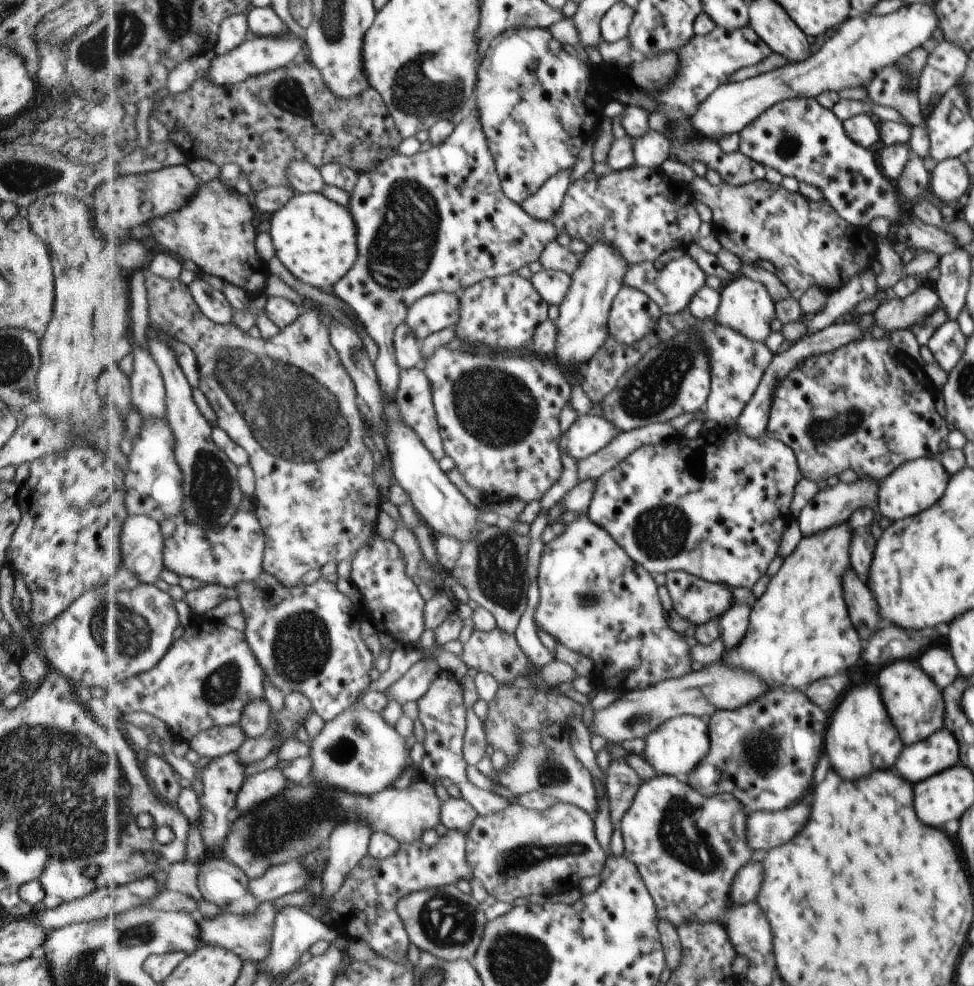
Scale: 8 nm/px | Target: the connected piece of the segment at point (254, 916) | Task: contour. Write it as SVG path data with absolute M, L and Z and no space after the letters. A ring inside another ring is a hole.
M263 903L247 915L223 913L214 919L205 919L198 916L200 939L202 940L200 946L219 945L220 947L231 949L234 953L238 953L244 961L261 963L272 951L276 914L275 904Z

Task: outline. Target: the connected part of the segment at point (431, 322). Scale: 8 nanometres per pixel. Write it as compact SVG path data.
M439 291L425 295L409 308L406 321L419 340L437 334L460 321L460 294Z

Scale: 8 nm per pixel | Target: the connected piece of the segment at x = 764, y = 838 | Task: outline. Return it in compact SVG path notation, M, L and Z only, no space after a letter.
M799 802L779 812L757 811L751 814L748 824L748 843L751 848L770 851L781 846L797 834L809 818L809 804Z

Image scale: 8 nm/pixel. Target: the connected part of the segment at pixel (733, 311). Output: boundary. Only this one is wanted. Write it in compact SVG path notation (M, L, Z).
M739 274L734 281L731 281L721 290L722 301L714 320L720 325L735 329L743 336L752 341L763 343L771 334L771 320L773 314L773 302L767 287L761 282L751 280Z

